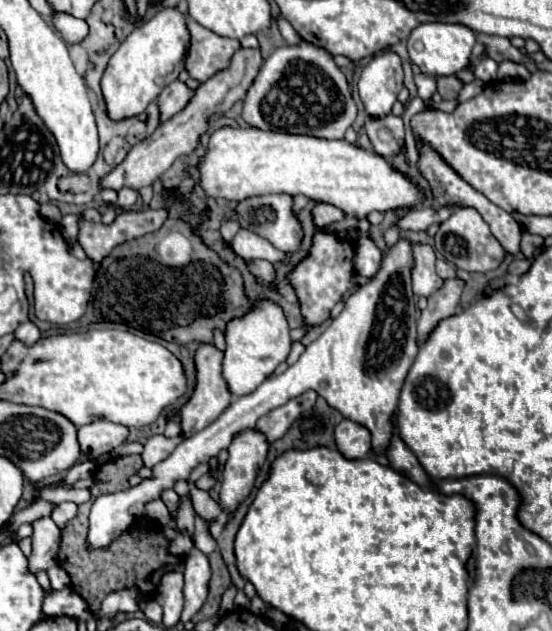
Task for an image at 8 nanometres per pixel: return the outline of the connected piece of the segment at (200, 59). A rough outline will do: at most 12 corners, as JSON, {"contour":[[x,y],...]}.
{"contour":[[191,18],[185,70],[205,82],[225,68],[239,40],[217,36]]}

